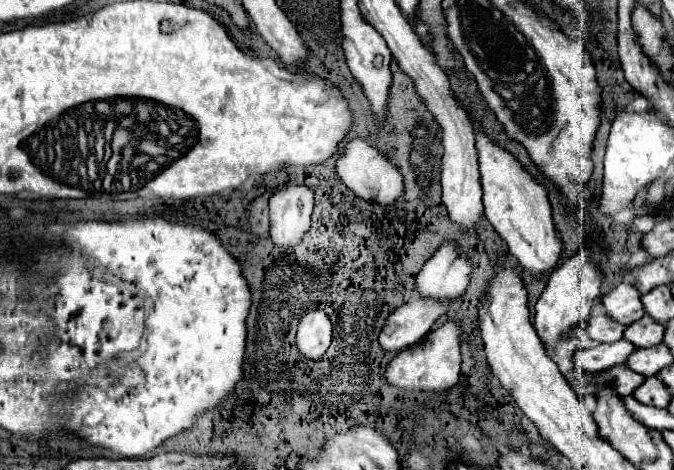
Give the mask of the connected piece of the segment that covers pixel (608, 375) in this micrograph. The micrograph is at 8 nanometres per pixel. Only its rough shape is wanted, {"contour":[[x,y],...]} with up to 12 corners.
{"contour":[[614,365],[602,373],[604,383],[612,383],[622,397],[632,395],[644,375]]}

